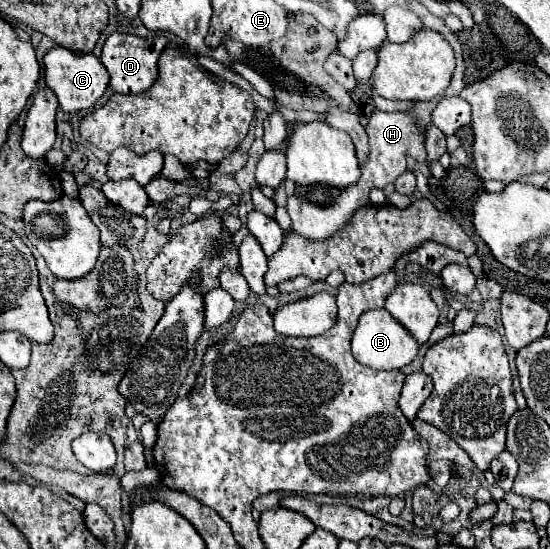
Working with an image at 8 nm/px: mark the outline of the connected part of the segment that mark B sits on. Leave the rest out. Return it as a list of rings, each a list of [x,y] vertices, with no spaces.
[[[373,309],[367,311],[359,317],[359,325],[353,333],[353,341],[351,341],[351,351],[353,357],[363,363],[365,367],[371,369],[401,369],[405,365],[409,365],[417,353],[419,353],[421,343],[415,341],[415,337],[411,337],[411,333],[407,333],[407,329],[403,329],[403,325],[399,325],[399,321],[395,321],[387,309]]]

